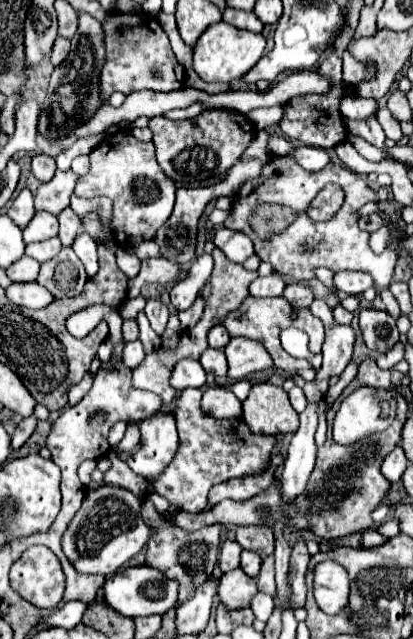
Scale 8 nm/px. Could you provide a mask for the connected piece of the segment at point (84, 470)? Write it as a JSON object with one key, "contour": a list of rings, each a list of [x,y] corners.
{"contour":[[[86,459],[80,467],[78,467],[78,477],[80,477],[80,481],[84,483],[84,485],[88,485],[90,483],[90,473],[96,469],[96,461],[94,459]]]}

